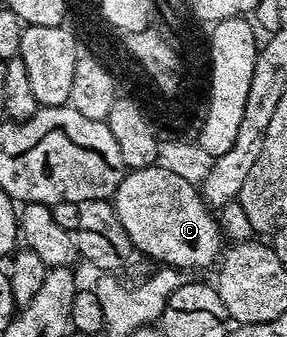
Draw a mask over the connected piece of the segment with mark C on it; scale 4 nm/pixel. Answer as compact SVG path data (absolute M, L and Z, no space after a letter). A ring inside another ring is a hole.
M152 166L128 171L117 186L113 203L117 210L117 218L121 218L121 226L125 226L125 234L129 234L132 249L136 253L144 252L145 255L152 256L153 259L159 260L155 262L162 262L166 267L190 270L190 268L207 268L211 263L212 267L224 251L223 232L215 221L216 213L203 200L196 185L178 174L173 174L170 170Z

